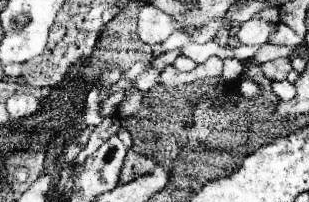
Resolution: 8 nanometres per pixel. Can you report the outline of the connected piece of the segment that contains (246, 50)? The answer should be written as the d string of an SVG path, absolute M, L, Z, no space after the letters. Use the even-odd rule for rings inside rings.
M243 45L235 50L230 50L227 47L221 47L221 49L227 49L227 51L231 53L231 55L229 55L229 57L225 57L225 59L226 58L237 58L238 60L243 61L245 59L251 58L256 53L256 51L260 49L260 46Z

